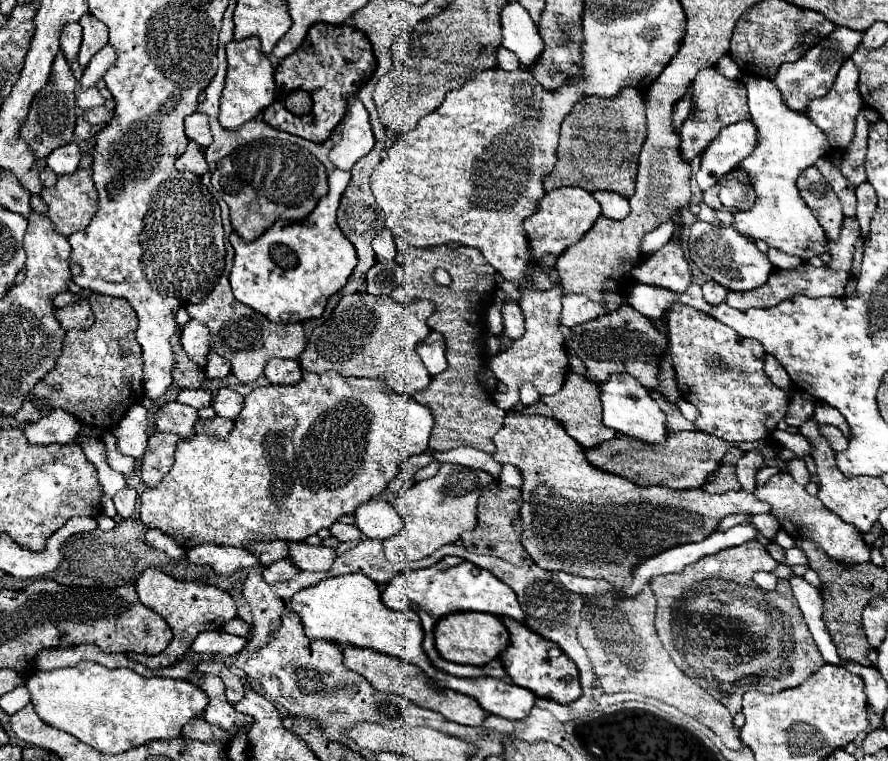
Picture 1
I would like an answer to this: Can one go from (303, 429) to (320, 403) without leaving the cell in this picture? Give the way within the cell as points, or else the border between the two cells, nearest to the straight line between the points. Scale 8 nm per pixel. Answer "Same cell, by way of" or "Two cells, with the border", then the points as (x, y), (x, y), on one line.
Same cell, by way of (304, 427)

